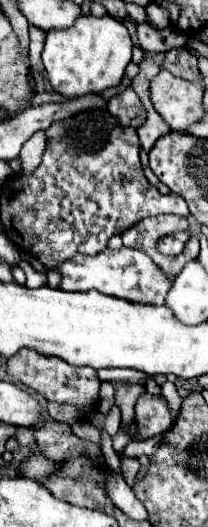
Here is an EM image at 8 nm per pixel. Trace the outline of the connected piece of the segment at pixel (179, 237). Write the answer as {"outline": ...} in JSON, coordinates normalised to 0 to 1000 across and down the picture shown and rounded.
{"outline":[[[904,438],[817,442],[817,446],[769,450],[769,457],[750,461],[750,465],[760,465],[750,472],[760,472],[769,480],[788,480],[788,484],[856,484],[856,480],[885,472],[885,465],[894,465],[904,454],[913,454],[913,442],[904,442]]]}

